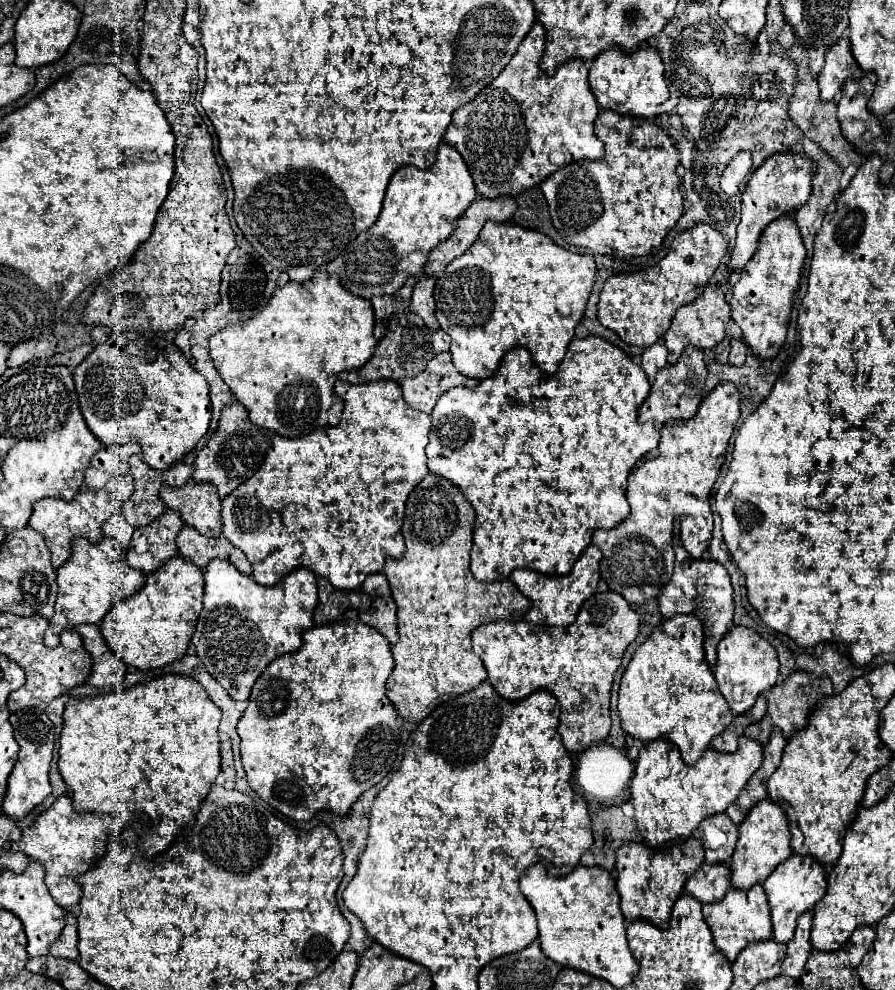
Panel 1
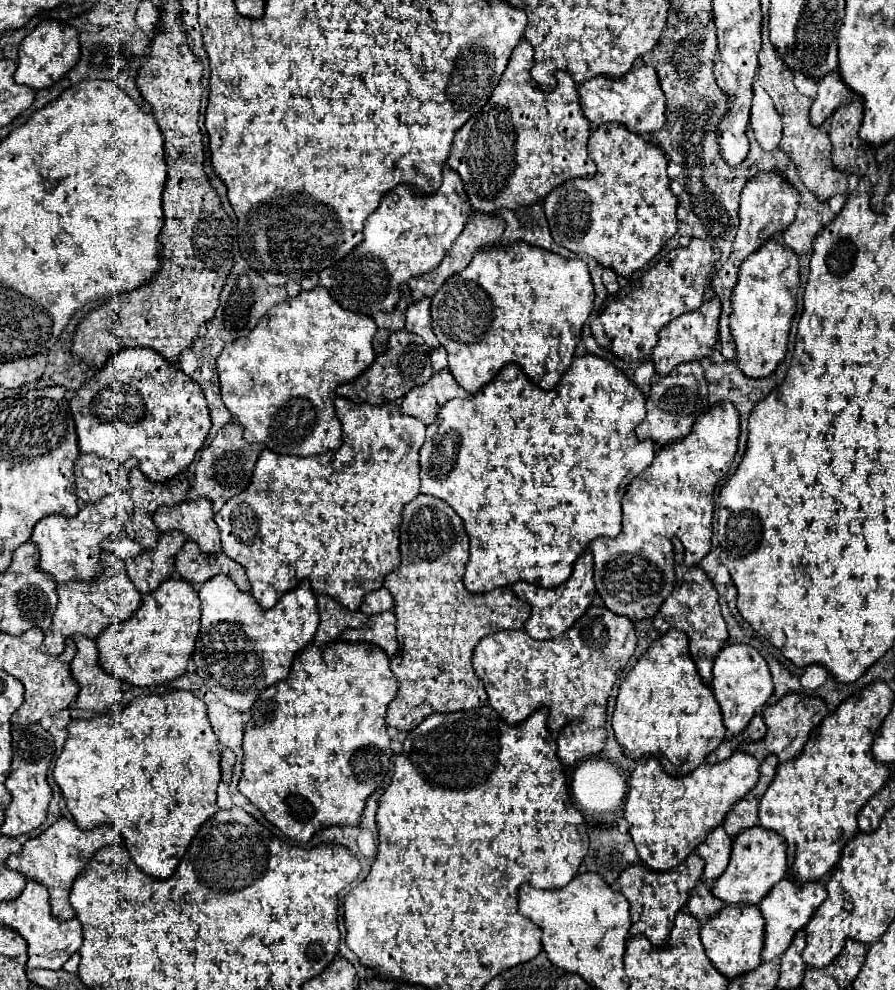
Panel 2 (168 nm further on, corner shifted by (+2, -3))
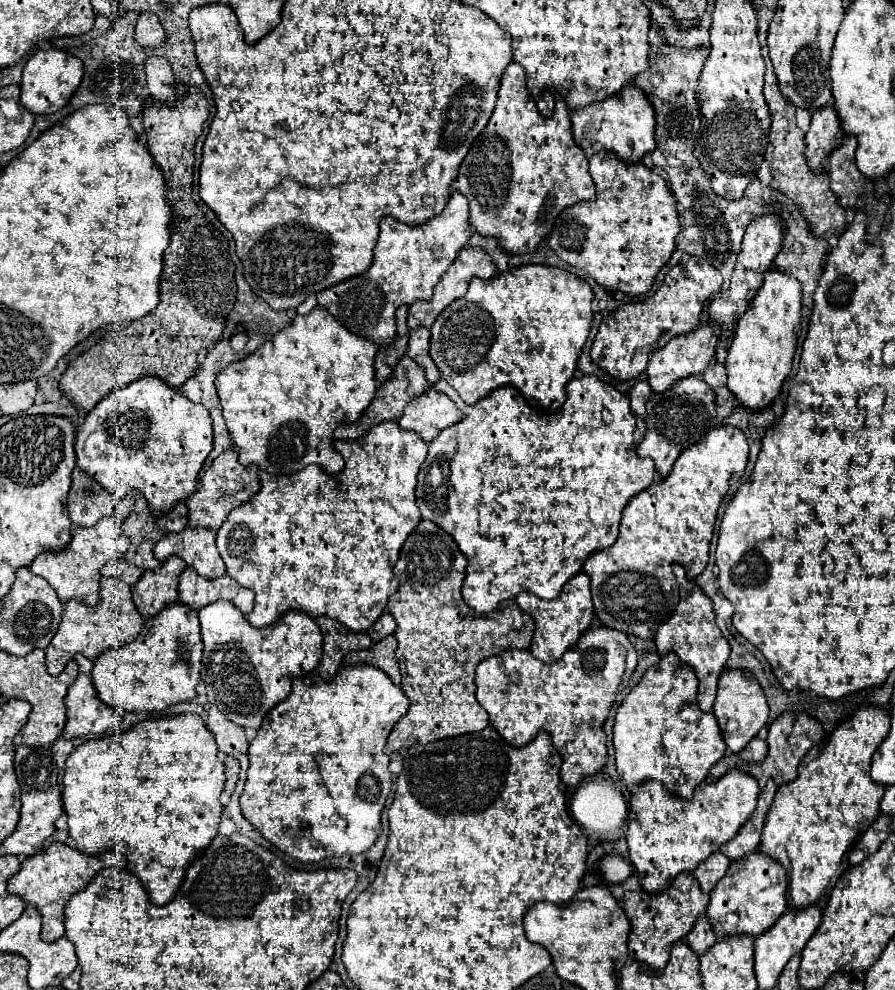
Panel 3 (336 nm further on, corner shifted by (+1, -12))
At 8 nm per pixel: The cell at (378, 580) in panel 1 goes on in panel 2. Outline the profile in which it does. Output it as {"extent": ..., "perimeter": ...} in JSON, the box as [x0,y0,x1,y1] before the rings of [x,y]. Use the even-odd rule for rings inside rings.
{"extent":[361,587,393,615],"perimeter":[[[383,587],[367,593],[361,603],[361,611],[367,615],[375,615],[379,611],[391,611],[391,609],[393,609],[393,597]]]}

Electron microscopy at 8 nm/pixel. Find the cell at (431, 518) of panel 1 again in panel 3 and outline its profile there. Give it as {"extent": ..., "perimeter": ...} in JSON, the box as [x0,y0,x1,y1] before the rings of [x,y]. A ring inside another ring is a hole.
{"extent":[385,520,534,754],"perimeter":[[[422,520],[420,524],[418,524],[418,528],[410,534],[410,538],[404,542],[404,546],[402,546],[402,550],[400,550],[400,558],[398,558],[398,562],[396,562],[396,566],[394,566],[394,574],[396,574],[396,578],[400,580],[400,586],[398,586],[398,592],[394,594],[394,598],[390,598],[390,602],[388,602],[388,612],[394,616],[394,620],[396,620],[396,624],[398,624],[398,628],[396,628],[396,640],[398,640],[398,650],[396,650],[396,658],[398,658],[398,666],[400,666],[400,674],[402,674],[402,692],[406,694],[406,698],[410,700],[410,708],[408,708],[408,714],[394,726],[394,730],[390,732],[388,737],[385,753],[392,754],[395,752],[401,752],[410,748],[410,746],[414,746],[414,744],[428,744],[428,742],[434,742],[434,740],[442,740],[442,738],[454,738],[454,736],[462,736],[462,734],[470,734],[470,732],[480,732],[480,730],[484,730],[486,726],[488,726],[488,714],[486,714],[486,710],[478,704],[478,700],[476,700],[476,696],[474,696],[474,670],[476,670],[476,666],[482,662],[482,660],[486,660],[486,658],[490,658],[490,656],[494,656],[494,654],[498,654],[498,652],[504,652],[504,650],[512,650],[512,648],[528,648],[530,646],[530,642],[532,642],[532,636],[534,636],[534,618],[530,616],[530,614],[526,614],[526,612],[522,612],[518,606],[516,606],[516,602],[514,600],[506,600],[506,602],[502,602],[496,610],[492,610],[492,612],[488,612],[486,616],[476,616],[474,612],[472,614],[464,614],[464,600],[462,600],[462,596],[460,596],[460,586],[462,586],[462,580],[464,580],[464,574],[466,574],[466,556],[458,550],[458,546],[454,544],[454,540],[452,540],[452,536],[450,534],[446,534],[444,530],[440,530],[434,522],[428,522],[428,520]]]}

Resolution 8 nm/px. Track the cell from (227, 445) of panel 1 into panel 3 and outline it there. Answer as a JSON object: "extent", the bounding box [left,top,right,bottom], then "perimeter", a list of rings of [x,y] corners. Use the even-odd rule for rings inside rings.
{"extent":[186,450,260,530],"perimeter":[[[234,450],[222,452],[210,464],[210,468],[204,472],[204,476],[202,476],[202,480],[198,484],[198,490],[186,500],[186,506],[188,506],[188,526],[190,528],[218,530],[222,526],[222,522],[226,520],[226,516],[230,514],[230,510],[242,506],[254,494],[258,494],[258,490],[260,490],[258,472],[260,472],[258,466],[242,466],[238,462],[238,454]]]}

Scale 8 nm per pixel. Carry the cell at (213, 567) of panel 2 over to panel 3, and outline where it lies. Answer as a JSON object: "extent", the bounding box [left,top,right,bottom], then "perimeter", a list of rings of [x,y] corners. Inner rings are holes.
{"extent":[178,568,254,614],"perimeter":[[[186,568],[180,576],[178,600],[196,612],[216,600],[226,600],[232,602],[242,614],[250,614],[254,606],[254,592],[234,582],[234,578],[228,574],[208,580],[202,578],[194,568]]]}

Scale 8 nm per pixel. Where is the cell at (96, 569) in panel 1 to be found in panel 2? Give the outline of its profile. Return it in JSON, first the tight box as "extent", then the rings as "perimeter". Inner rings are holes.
{"extent":[41,552,141,655],"perimeter":[[[109,552],[102,554],[102,571],[95,579],[61,583],[57,587],[57,593],[59,593],[59,603],[57,603],[57,609],[53,615],[53,623],[45,631],[45,639],[41,645],[41,651],[47,655],[61,655],[63,653],[61,639],[57,639],[57,635],[71,637],[73,633],[83,633],[83,635],[95,639],[111,623],[129,619],[141,605],[141,593],[129,581],[127,571],[125,571],[125,563]]]}

